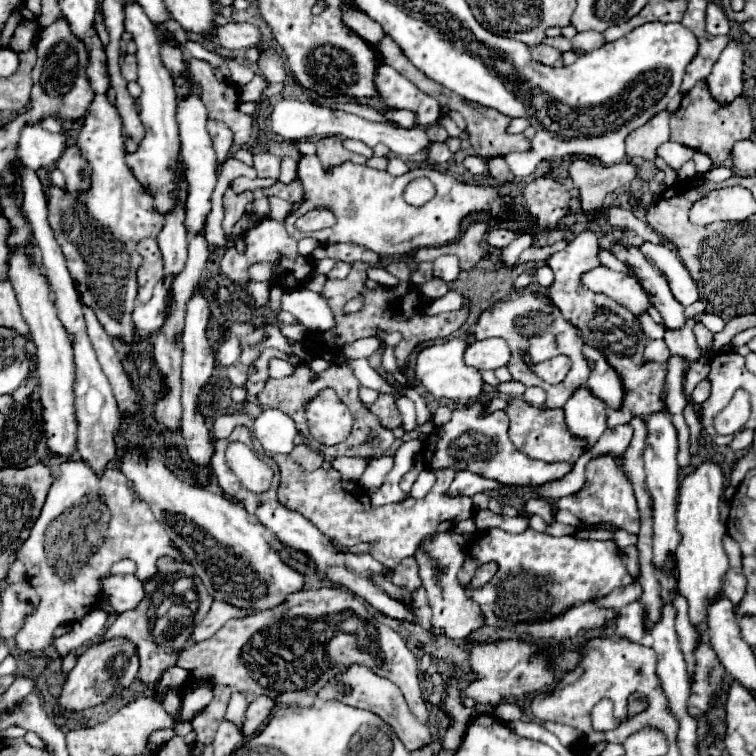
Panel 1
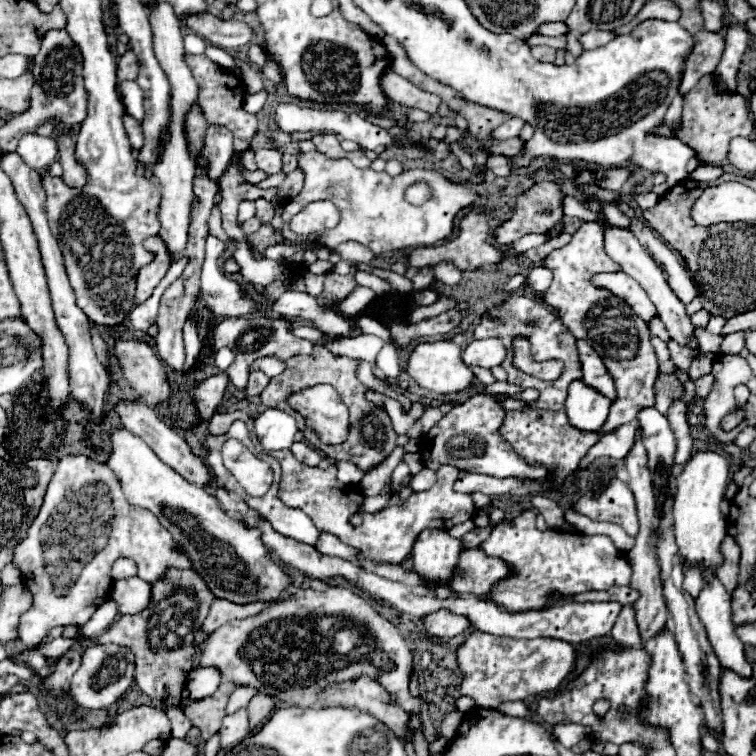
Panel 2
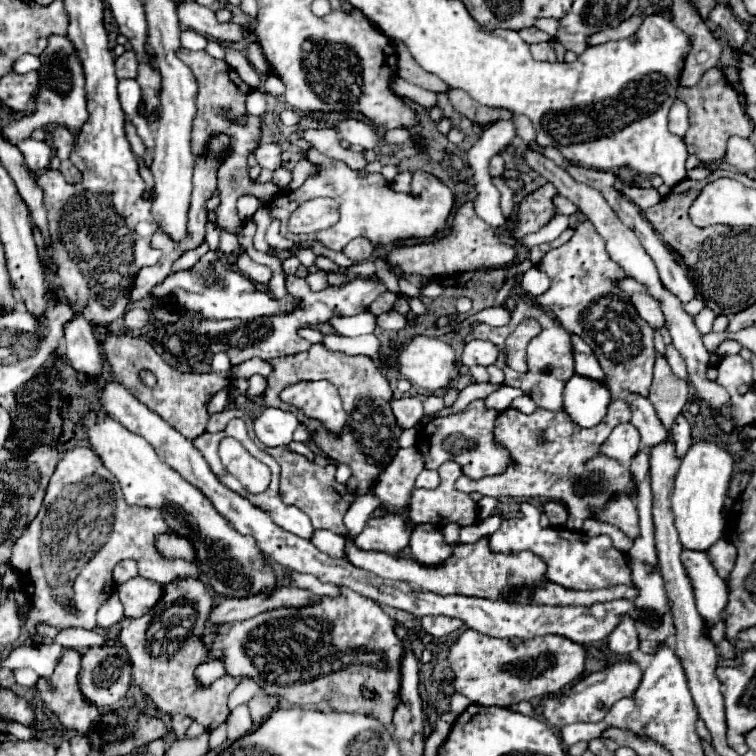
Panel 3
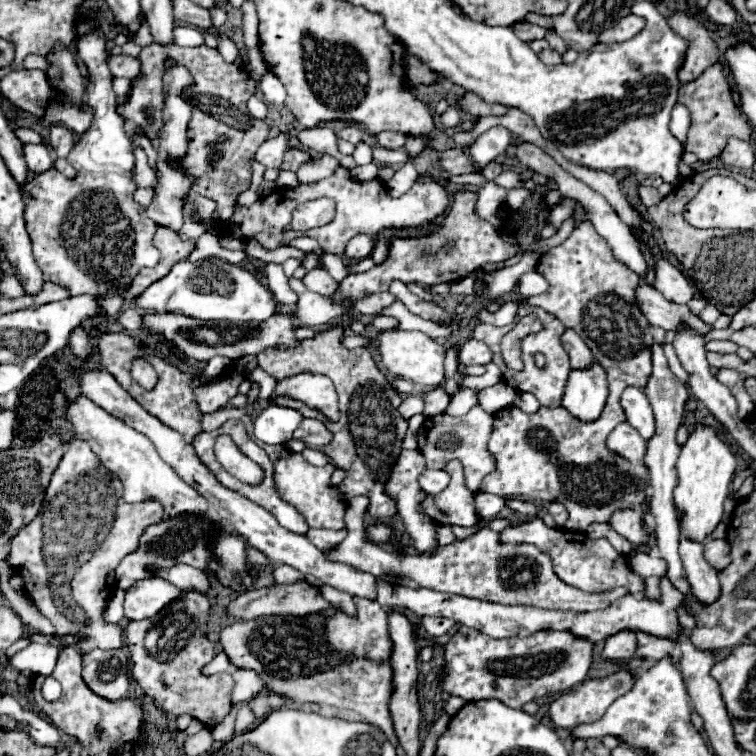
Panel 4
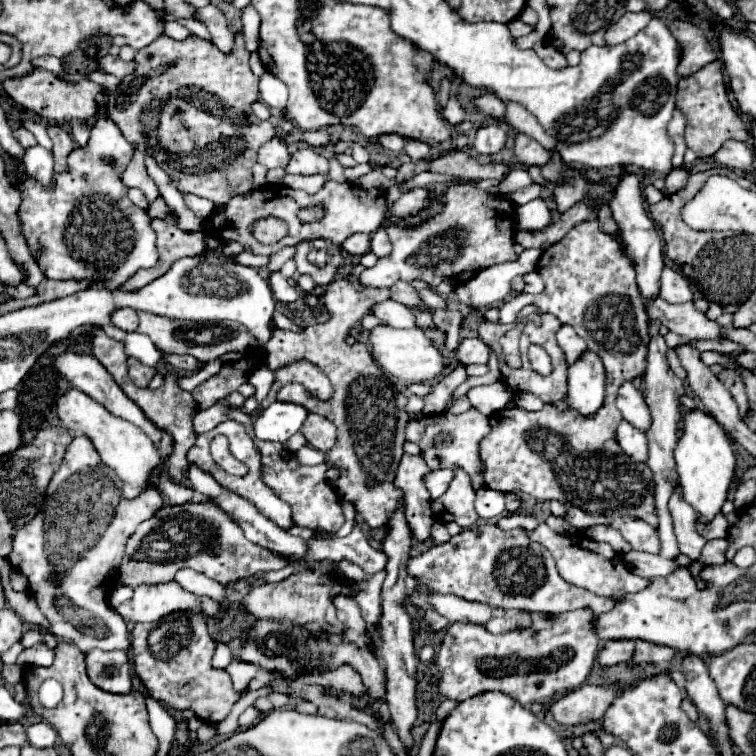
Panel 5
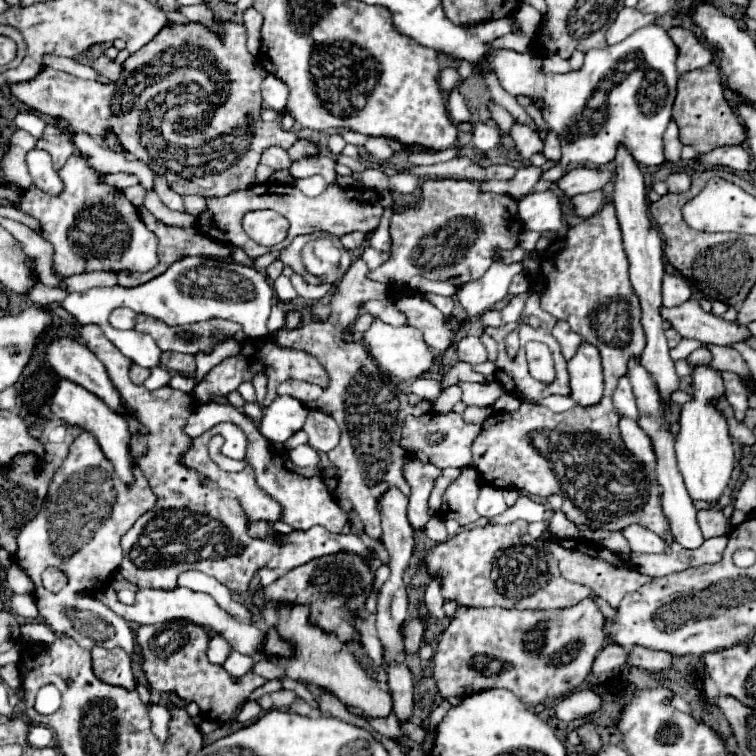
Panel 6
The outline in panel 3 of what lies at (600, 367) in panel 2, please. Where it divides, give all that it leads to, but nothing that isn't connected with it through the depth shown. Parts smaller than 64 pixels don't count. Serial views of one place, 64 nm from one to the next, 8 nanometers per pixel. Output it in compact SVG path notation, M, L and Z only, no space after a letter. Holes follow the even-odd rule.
M572 334L572 356L574 356L574 370L578 374L604 380L604 372L596 360L596 356L588 348L588 344L584 344L576 334Z

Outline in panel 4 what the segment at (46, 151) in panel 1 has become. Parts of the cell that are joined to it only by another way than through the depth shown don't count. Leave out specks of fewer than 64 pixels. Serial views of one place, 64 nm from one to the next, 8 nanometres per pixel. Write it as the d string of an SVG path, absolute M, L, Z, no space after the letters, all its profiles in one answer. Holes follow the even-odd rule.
M24 144L24 158L32 174L42 174L52 168L52 158L42 144Z

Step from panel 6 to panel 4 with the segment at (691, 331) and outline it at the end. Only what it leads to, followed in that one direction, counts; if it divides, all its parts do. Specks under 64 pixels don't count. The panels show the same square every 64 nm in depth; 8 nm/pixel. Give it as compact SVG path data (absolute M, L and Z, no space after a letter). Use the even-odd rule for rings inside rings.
M644 284L636 288L636 296L638 296L640 308L644 310L644 316L654 326L674 332L680 324L686 324L688 328L696 330L700 336L706 336L708 332L712 332L712 326L702 322L696 314L692 314L686 304L672 304L660 292Z

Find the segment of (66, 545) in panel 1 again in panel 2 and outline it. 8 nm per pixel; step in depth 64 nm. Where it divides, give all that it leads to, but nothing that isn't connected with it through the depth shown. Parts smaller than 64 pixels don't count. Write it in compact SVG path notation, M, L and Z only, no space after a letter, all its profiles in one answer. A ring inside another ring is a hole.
M84 454L64 456L56 472L46 488L44 504L28 528L26 538L14 548L14 564L22 570L22 582L28 590L32 590L32 610L22 614L20 618L20 642L26 648L36 648L46 638L46 634L54 626L84 626L98 606L102 606L110 598L112 564L120 558L132 558L138 562L138 576L156 582L164 576L168 568L176 570L192 570L192 562L188 556L172 552L174 540L172 534L158 522L156 514L146 508L136 508L126 502L124 492L116 476L108 470L106 464L100 464Z

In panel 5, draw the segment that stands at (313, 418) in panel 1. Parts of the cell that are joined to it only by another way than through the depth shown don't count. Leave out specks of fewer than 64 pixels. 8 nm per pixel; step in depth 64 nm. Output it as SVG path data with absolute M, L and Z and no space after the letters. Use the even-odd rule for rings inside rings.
M302 358L302 360L294 360L294 362L290 362L274 372L274 384L272 384L270 394L268 394L268 404L272 404L276 400L276 392L280 390L280 386L284 386L288 382L304 384L320 400L326 400L332 394L332 384L330 384L328 376L318 366L314 366L312 362Z

